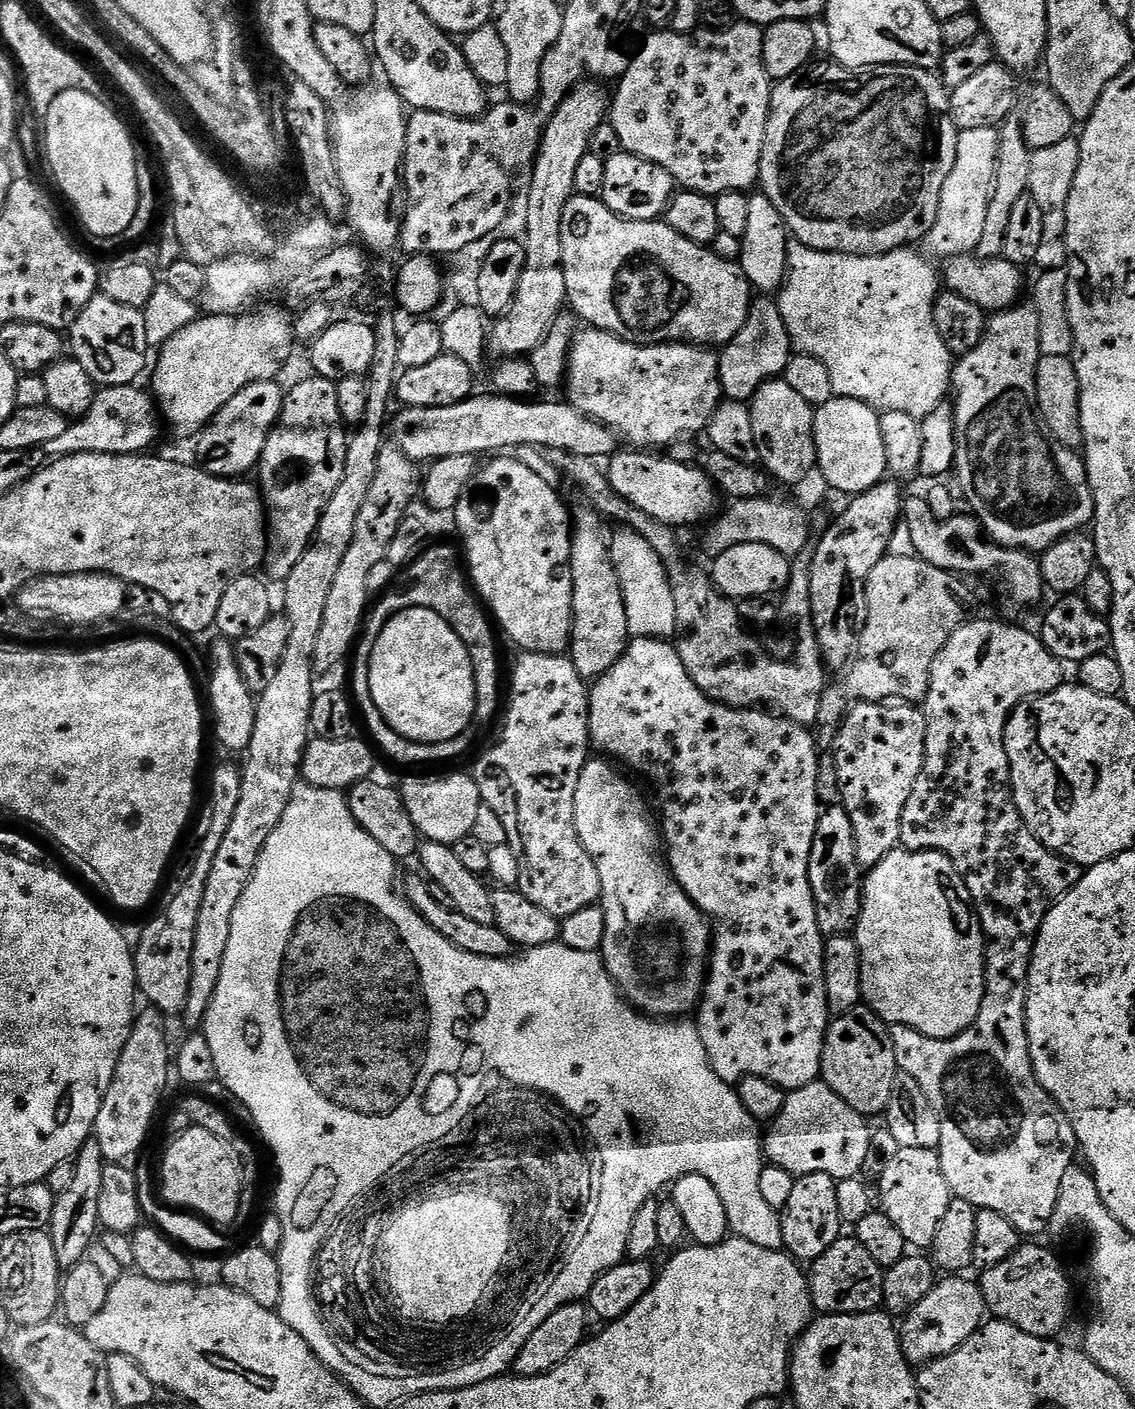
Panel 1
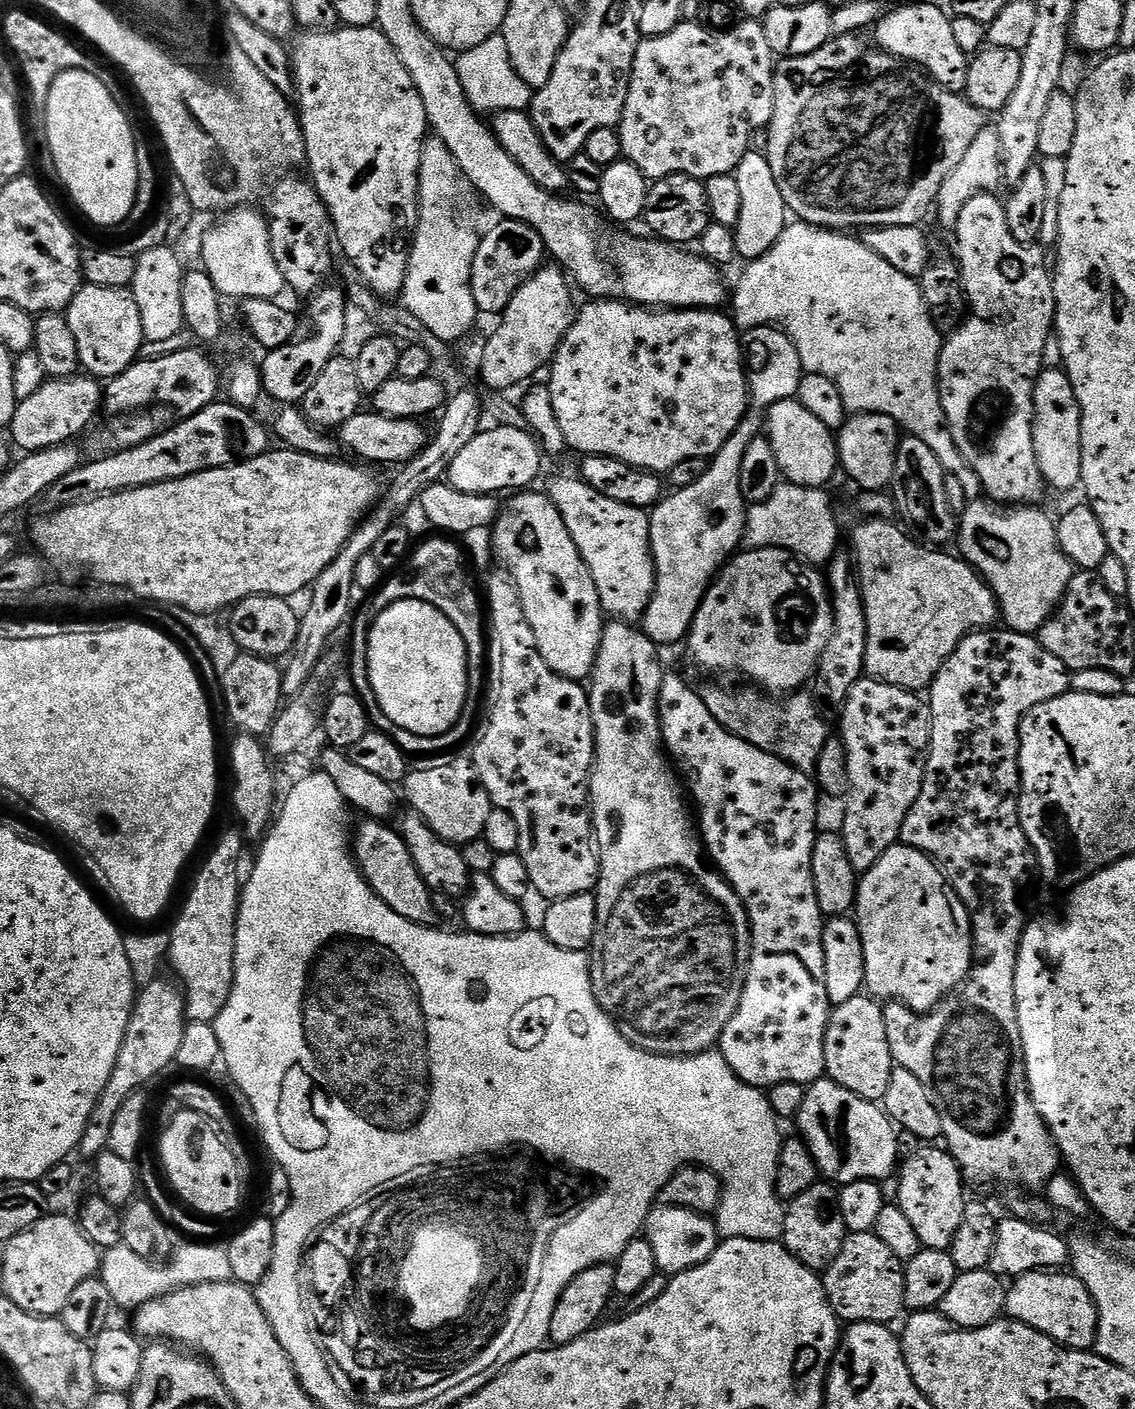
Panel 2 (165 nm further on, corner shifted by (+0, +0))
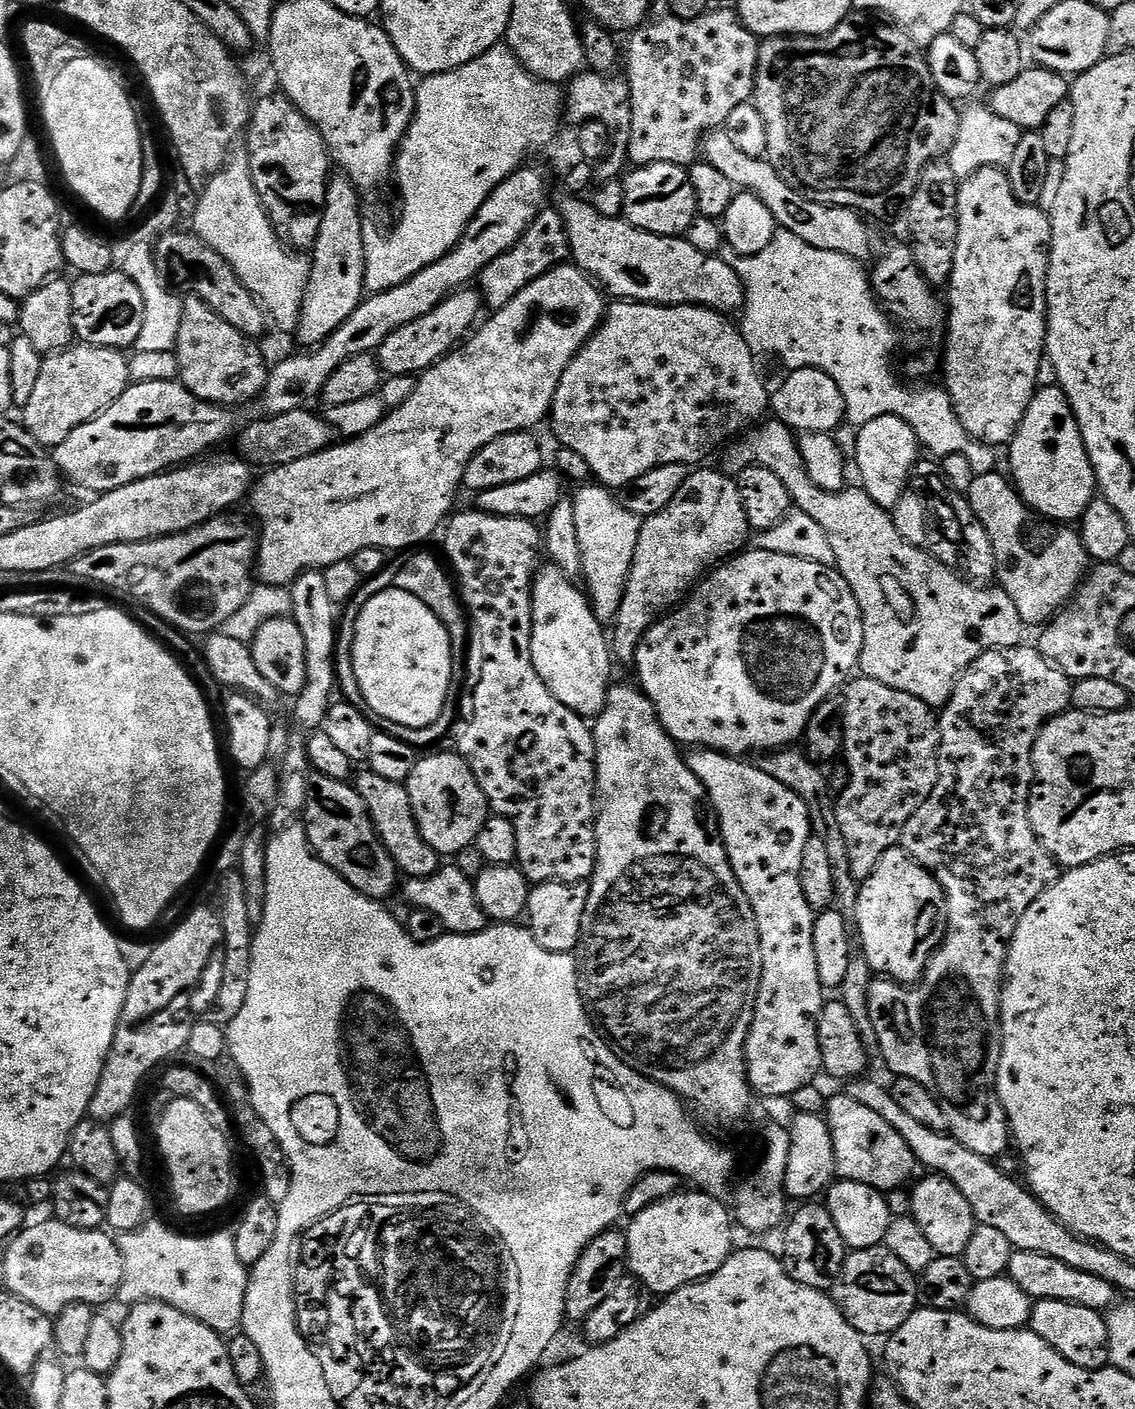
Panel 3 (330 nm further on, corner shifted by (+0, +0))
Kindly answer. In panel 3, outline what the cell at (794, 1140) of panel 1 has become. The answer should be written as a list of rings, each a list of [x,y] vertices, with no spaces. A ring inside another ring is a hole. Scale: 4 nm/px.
[[[829,1095],[826,1100],[826,1119],[834,1138],[836,1174],[839,1179],[862,1182],[888,1194],[891,1188],[906,1183],[912,1168],[917,1167],[910,1146],[906,1146],[906,1138],[902,1138],[902,1134],[898,1134],[898,1130],[894,1130],[894,1126],[890,1126],[882,1114],[874,1114],[874,1110],[862,1106],[862,1102],[852,1096]]]

